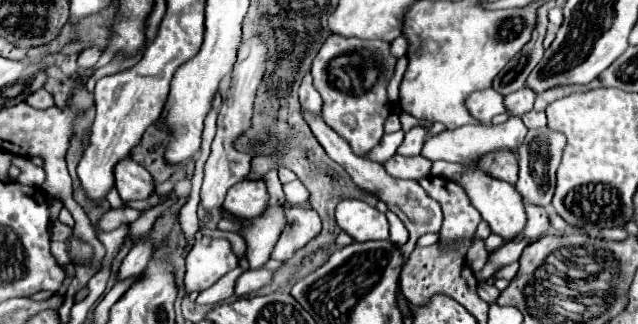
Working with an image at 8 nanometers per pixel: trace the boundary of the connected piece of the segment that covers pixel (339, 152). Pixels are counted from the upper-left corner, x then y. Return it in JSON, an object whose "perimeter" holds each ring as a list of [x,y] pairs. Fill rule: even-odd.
{"perimeter":[[[302,110],[302,116],[304,116],[306,124],[310,126],[310,130],[314,132],[316,140],[318,140],[318,142],[322,144],[322,148],[326,150],[326,154],[328,154],[334,162],[338,162],[338,164],[350,174],[350,178],[354,180],[354,184],[356,184],[358,188],[364,188],[366,192],[378,196],[382,202],[386,202],[388,210],[392,210],[392,212],[404,222],[404,226],[406,226],[406,230],[408,230],[408,234],[410,234],[407,243],[402,247],[404,263],[412,250],[414,250],[418,236],[431,232],[440,232],[440,226],[442,226],[442,210],[440,210],[440,204],[438,204],[436,200],[432,200],[432,198],[422,190],[422,186],[420,186],[416,180],[400,180],[400,178],[390,176],[390,174],[382,168],[382,164],[356,156],[356,154],[350,150],[350,144],[346,144],[346,140],[344,140],[342,136],[338,136],[332,128],[328,128],[320,116],[314,116],[314,114],[306,112],[306,110]]]}

